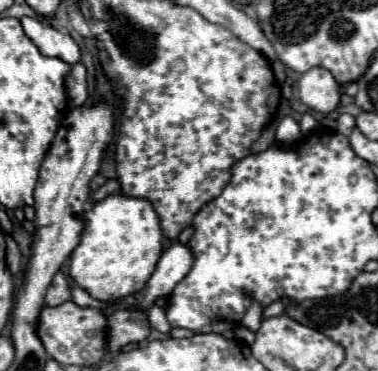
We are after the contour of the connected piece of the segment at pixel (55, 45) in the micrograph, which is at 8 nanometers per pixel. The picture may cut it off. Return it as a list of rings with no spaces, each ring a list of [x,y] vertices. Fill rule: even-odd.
[[[24,16],[20,18],[22,28],[26,32],[26,36],[38,46],[38,50],[44,56],[52,56],[52,58],[60,58],[68,64],[76,64],[82,60],[82,52],[80,46],[72,40],[70,34],[64,34],[60,30],[56,30],[50,24],[44,24],[36,18]]]

